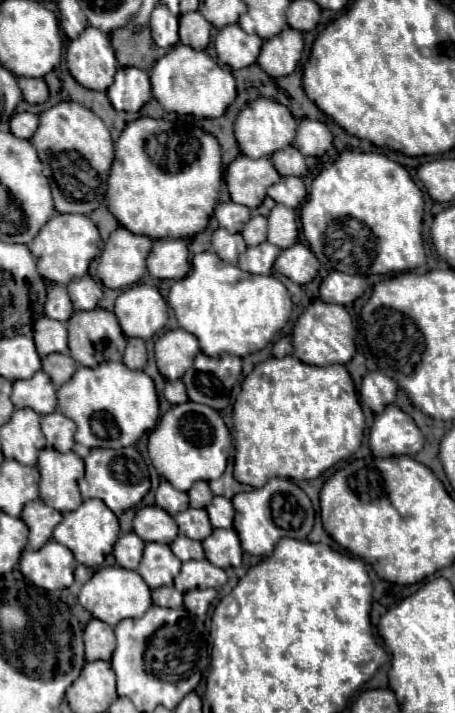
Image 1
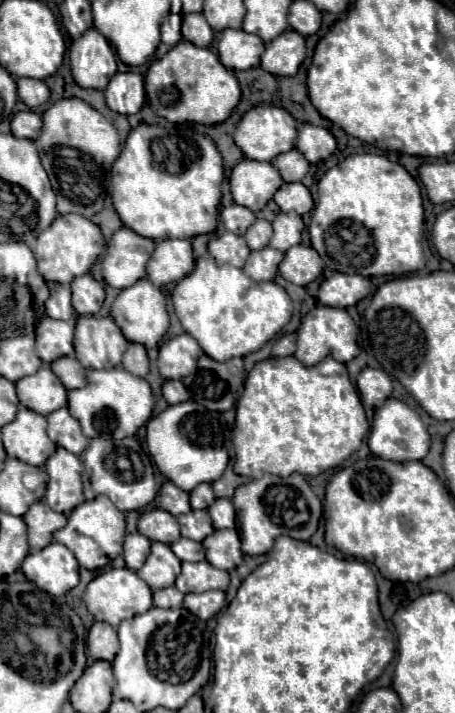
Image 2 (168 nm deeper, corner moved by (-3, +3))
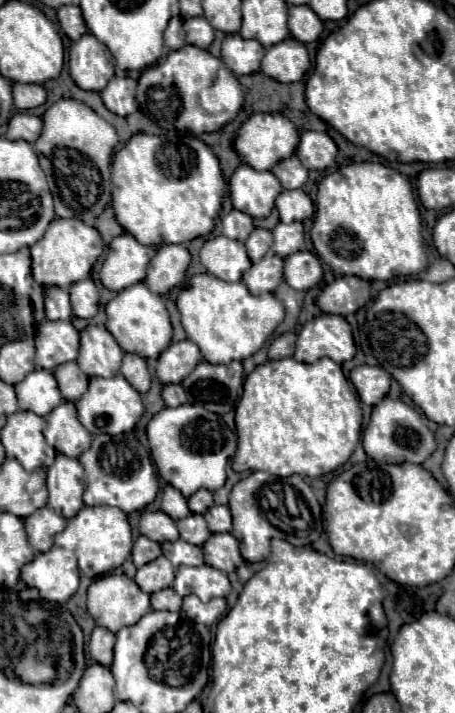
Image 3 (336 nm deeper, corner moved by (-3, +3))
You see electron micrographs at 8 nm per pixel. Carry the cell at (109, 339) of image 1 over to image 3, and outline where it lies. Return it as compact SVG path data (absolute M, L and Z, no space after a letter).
M89 325L81 331L81 349L77 365L87 377L113 377L119 375L123 351L105 327Z

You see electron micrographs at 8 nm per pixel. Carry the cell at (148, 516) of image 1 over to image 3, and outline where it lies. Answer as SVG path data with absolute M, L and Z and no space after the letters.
M143 511L141 521L139 521L139 531L157 543L179 539L179 531L177 531L175 521L169 515L165 515L163 511Z

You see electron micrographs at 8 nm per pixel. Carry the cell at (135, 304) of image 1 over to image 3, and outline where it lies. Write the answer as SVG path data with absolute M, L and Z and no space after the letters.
M135 283L117 293L117 297L105 305L105 313L107 313L107 329L117 339L117 345L125 353L135 353L141 355L143 359L159 357L159 353L165 351L165 347L169 347L171 343L173 327L165 303L159 295L151 293L145 283Z

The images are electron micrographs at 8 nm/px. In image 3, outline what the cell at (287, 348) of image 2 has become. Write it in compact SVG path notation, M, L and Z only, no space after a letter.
M287 331L287 333L279 335L269 345L269 359L285 359L285 357L291 357L293 351L295 351L295 341L297 341L295 331Z

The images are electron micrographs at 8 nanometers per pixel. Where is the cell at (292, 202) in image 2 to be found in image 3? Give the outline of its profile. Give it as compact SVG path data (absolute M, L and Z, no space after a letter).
M301 189L297 191L283 191L279 193L275 207L281 215L283 223L291 223L291 221L305 221L315 213L313 201L309 199L307 193L303 193Z

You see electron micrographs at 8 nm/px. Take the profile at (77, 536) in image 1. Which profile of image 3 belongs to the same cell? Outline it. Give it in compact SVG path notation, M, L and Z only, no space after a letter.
M101 505L101 507L83 507L73 519L67 521L67 527L65 531L57 533L54 537L53 547L65 547L65 549L71 549L77 553L77 559L79 559L79 584L81 575L87 577L99 577L99 575L105 575L117 567L121 567L127 559L129 559L129 551L133 547L133 535L131 535L131 527L129 527L129 521L127 521L127 515L117 509L117 507L109 507L109 505Z

